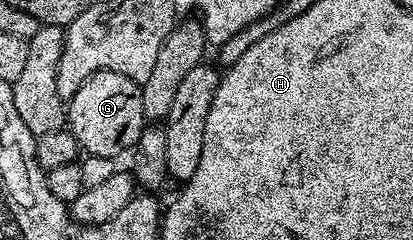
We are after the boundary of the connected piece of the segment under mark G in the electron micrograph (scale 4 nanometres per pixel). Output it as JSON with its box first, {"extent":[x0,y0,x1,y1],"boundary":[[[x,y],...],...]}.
{"extent":[66,70,148,159],"boundary":[[[98,70],[68,100],[66,120],[68,129],[74,134],[74,138],[79,147],[87,155],[95,154],[105,158],[121,159],[122,153],[133,151],[136,140],[140,136],[143,126],[147,125],[148,119],[145,116],[143,101],[141,100],[142,87],[137,82],[128,80],[128,76],[120,76],[120,72],[108,72]]]}

